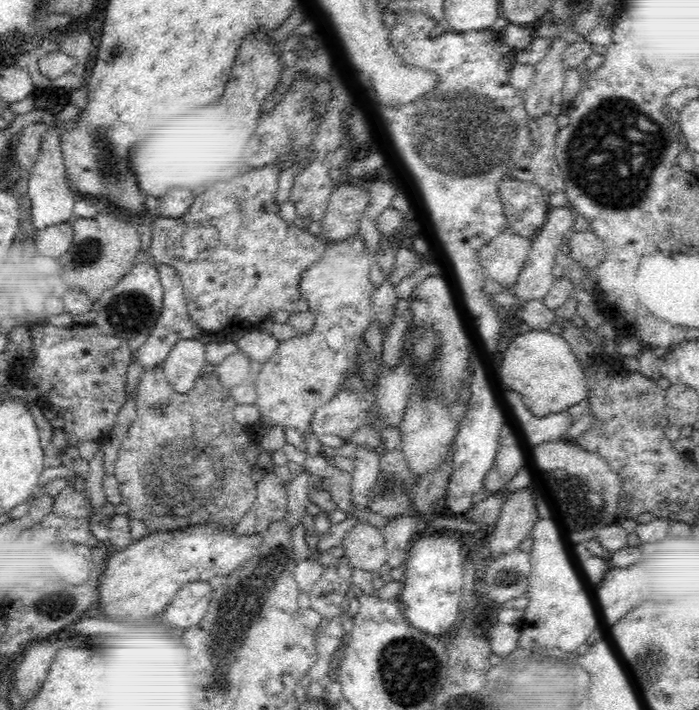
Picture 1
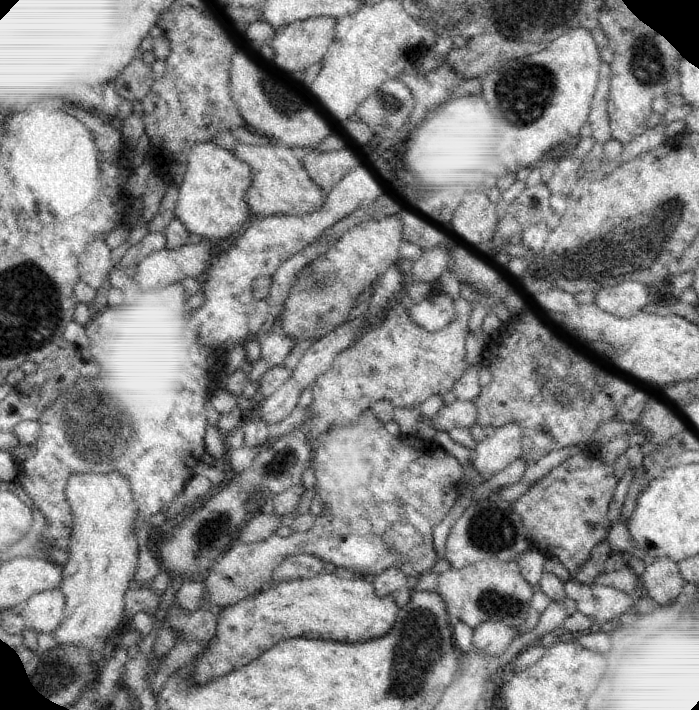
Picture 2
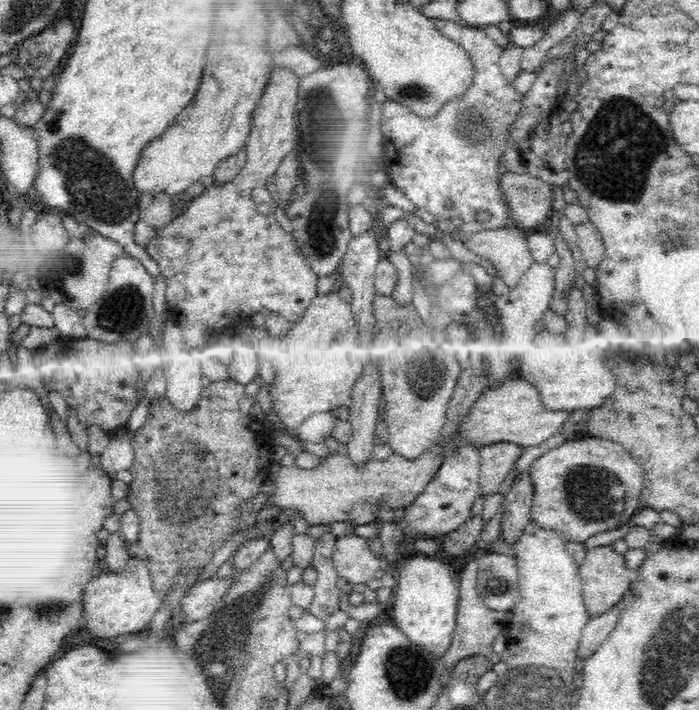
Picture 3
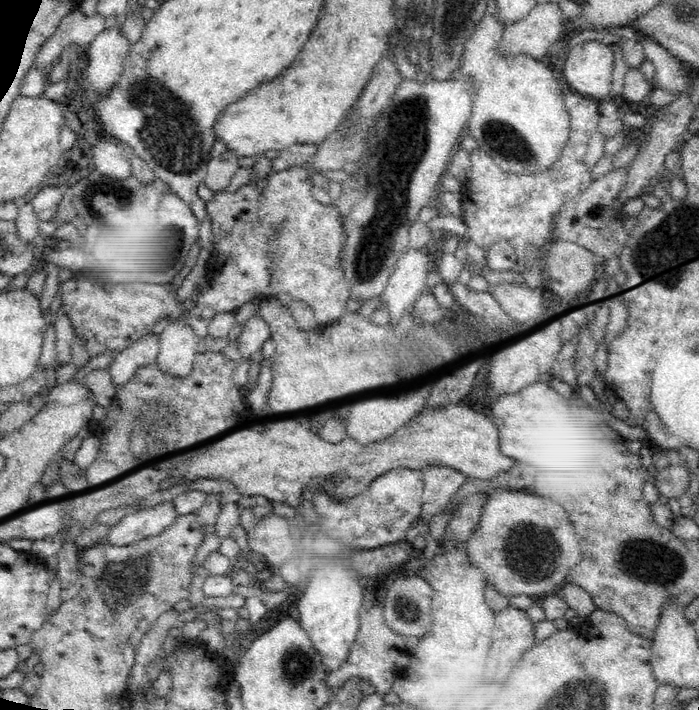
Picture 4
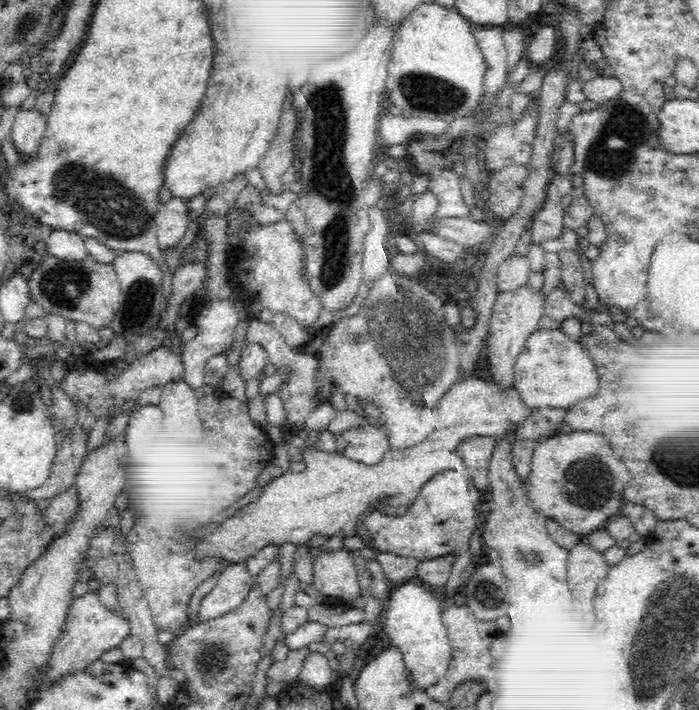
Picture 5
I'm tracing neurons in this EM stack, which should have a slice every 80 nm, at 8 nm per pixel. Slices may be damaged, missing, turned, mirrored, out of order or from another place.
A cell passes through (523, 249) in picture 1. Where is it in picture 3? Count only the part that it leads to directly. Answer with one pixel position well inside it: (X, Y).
(508, 250)

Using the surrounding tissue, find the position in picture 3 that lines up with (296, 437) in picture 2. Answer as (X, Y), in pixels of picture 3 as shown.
(325, 251)

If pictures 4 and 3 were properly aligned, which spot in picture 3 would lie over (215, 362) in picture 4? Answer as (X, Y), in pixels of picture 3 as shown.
(224, 393)

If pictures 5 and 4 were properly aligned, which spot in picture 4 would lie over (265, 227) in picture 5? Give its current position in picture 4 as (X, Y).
(310, 207)

